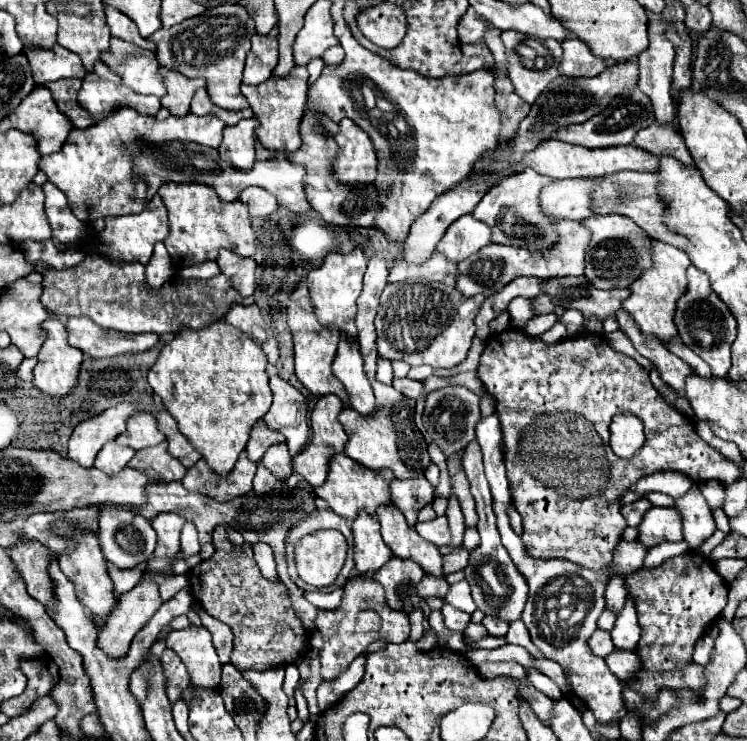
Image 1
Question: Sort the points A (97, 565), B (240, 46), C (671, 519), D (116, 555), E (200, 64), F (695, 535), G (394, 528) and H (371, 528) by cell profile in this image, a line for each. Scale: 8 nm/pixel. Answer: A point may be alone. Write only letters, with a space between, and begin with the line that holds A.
A
B E
C
D
F
G
H

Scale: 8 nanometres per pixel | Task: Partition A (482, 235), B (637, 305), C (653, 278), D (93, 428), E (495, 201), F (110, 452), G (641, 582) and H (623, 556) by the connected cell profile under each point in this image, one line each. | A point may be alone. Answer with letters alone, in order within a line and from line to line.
A
B C
D
E
F
G
H

